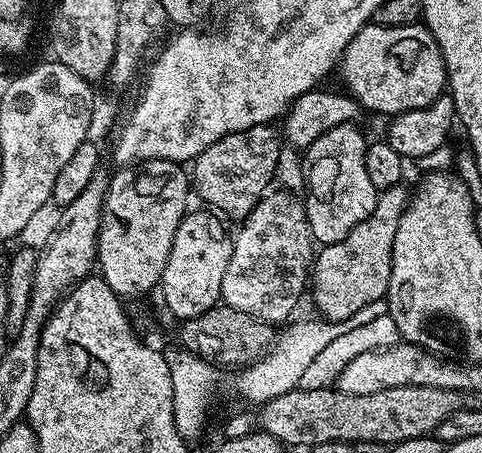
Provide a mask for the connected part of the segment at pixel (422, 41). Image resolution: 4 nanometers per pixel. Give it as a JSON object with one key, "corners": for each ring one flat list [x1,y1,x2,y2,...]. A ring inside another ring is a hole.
{"corners":[[370,22,346,46,338,65,338,76,344,79,343,87,361,109,381,112,385,118,400,112,422,110,430,102,445,95,448,71,442,50,423,23,387,28]]}

